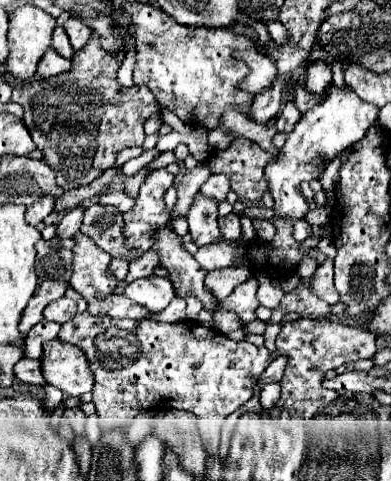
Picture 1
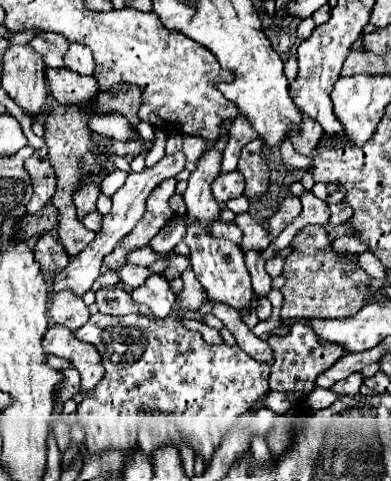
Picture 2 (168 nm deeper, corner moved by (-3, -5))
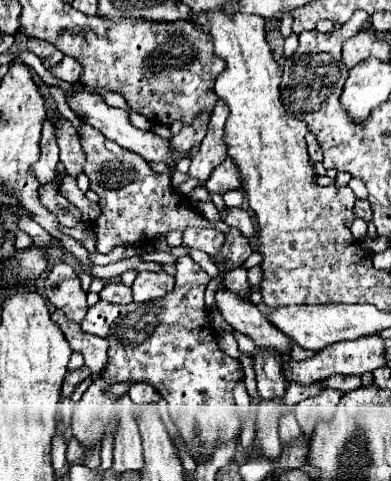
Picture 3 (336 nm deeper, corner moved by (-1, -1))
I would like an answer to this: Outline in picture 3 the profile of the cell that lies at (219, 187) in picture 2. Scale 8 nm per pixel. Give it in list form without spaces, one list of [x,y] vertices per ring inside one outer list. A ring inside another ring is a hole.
[[[226,157],[226,161],[212,171],[210,179],[206,181],[206,189],[210,193],[226,193],[230,189],[240,189],[240,175],[236,173],[236,163],[230,157]]]

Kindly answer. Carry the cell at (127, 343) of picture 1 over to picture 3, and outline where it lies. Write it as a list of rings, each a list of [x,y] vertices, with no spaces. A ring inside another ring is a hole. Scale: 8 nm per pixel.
[[[184,255],[176,259],[174,291],[164,299],[130,305],[98,301],[88,309],[80,325],[86,333],[110,341],[110,363],[74,407],[72,433],[82,447],[100,443],[106,427],[116,423],[116,419],[100,419],[100,413],[106,413],[106,407],[118,401],[118,397],[106,395],[114,383],[150,383],[160,397],[170,403],[172,421],[178,425],[194,459],[206,459],[206,455],[212,455],[218,441],[228,441],[238,435],[240,419],[234,409],[236,401],[232,391],[234,385],[244,381],[244,369],[238,359],[228,357],[216,345],[208,313],[204,313],[206,285],[208,273]]]

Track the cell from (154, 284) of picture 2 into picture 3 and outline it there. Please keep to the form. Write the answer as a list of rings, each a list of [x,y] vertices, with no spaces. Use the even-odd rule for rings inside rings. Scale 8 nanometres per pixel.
[[[140,271],[136,281],[132,283],[132,293],[136,303],[146,303],[146,301],[156,301],[170,293],[174,287],[174,277],[160,271],[160,273],[150,273],[150,271]]]

